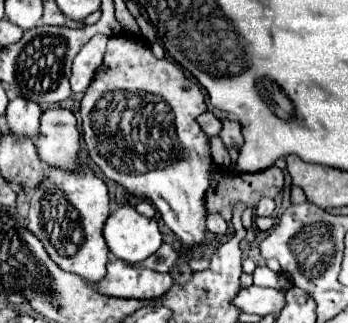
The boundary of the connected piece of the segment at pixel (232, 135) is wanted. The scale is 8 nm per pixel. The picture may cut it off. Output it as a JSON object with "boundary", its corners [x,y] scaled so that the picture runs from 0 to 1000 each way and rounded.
{"boundary":[[[635,368],[641,375],[641,399],[629,412],[635,437],[658,455],[658,449],[693,449],[698,424],[693,424],[693,387],[675,368]]]}

